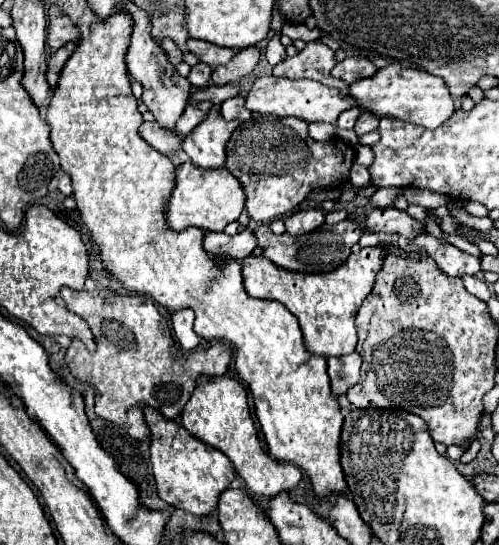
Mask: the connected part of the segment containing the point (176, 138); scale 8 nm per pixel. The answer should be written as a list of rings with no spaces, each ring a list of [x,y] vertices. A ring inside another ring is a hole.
[[[143,121],[139,127],[139,135],[159,153],[169,155],[175,166],[189,160],[188,155],[182,149],[183,136],[161,129],[155,121]]]

